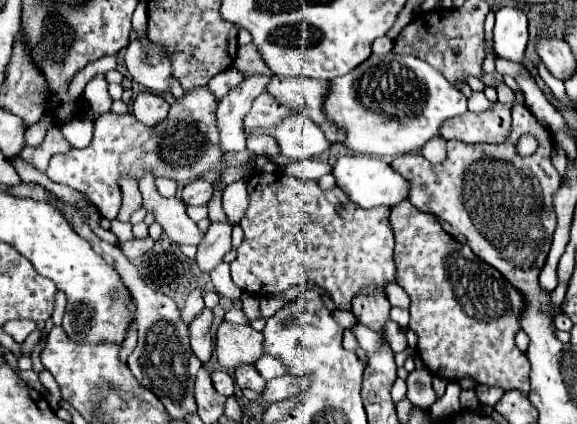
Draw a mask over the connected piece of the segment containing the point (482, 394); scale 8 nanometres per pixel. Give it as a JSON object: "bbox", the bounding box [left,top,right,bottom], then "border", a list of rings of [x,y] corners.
{"bbox":[475,384,503,406],"border":[[[481,384],[475,388],[475,392],[477,392],[477,398],[483,406],[495,406],[499,402],[499,398],[503,396],[503,390],[487,388],[487,386],[481,386]]]}

